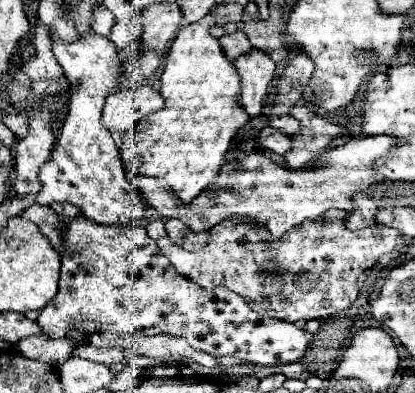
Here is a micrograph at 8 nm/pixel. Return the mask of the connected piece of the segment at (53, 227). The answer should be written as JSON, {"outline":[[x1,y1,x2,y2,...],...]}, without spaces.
{"outline":[[32,203,28,209,24,209,24,213,20,213,20,217,36,223,40,233,50,241,50,245,54,249,58,249,62,245,62,239,60,239,60,229,62,229,60,227,60,217,50,207]]}

